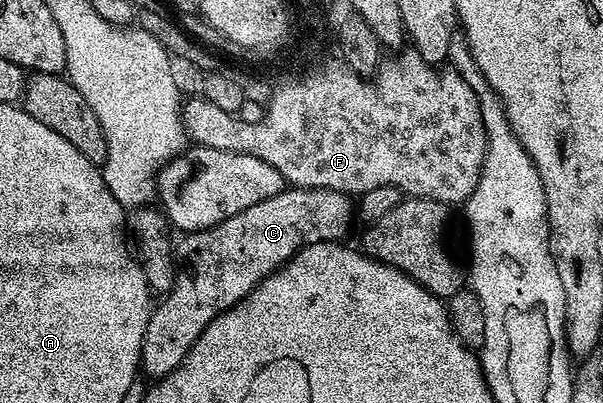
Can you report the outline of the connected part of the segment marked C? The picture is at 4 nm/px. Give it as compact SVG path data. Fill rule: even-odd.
M297 186L294 188L285 188L281 192L277 192L277 196L269 196L269 200L261 200L261 204L253 204L253 208L245 208L245 212L237 212L237 216L229 216L229 220L222 222L220 226L213 228L205 228L204 230L197 230L186 235L187 238L183 242L183 260L177 266L177 273L175 275L174 285L171 288L171 293L162 299L163 302L152 309L149 316L149 324L145 328L145 340L141 344L141 360L139 365L142 373L148 374L151 380L158 380L169 376L169 372L176 370L181 364L181 360L185 360L187 353L193 348L193 344L201 336L201 332L205 332L205 328L217 316L221 316L229 308L233 308L237 303L249 296L249 292L253 292L257 286L261 284L261 280L265 280L275 270L281 266L286 266L295 253L299 250L304 250L309 244L317 244L318 242L337 242L346 239L346 234L351 230L351 210L353 214L353 202L348 195L337 192L336 190L326 190L325 188L305 188L304 186Z

